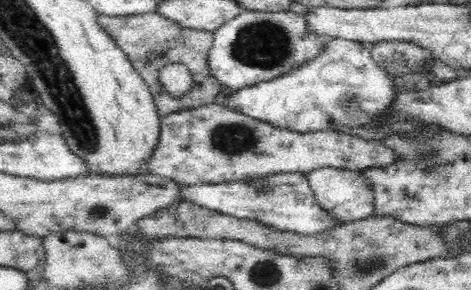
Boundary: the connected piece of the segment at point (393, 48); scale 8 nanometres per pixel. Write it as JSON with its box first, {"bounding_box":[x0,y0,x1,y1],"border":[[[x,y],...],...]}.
{"bounding_box":[371,40,435,78],"border":[[[381,40],[371,46],[372,58],[391,78],[422,73],[435,64],[435,53],[408,40]]]}

